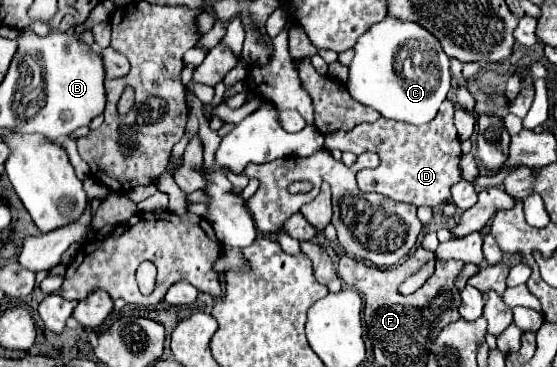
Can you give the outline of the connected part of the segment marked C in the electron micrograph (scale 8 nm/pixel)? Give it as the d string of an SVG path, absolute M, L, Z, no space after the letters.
M387 17L371 25L355 43L355 55L349 63L347 91L361 105L373 107L387 119L407 121L415 125L435 119L439 105L451 87L449 57L439 47L439 41L419 23L401 23Z

